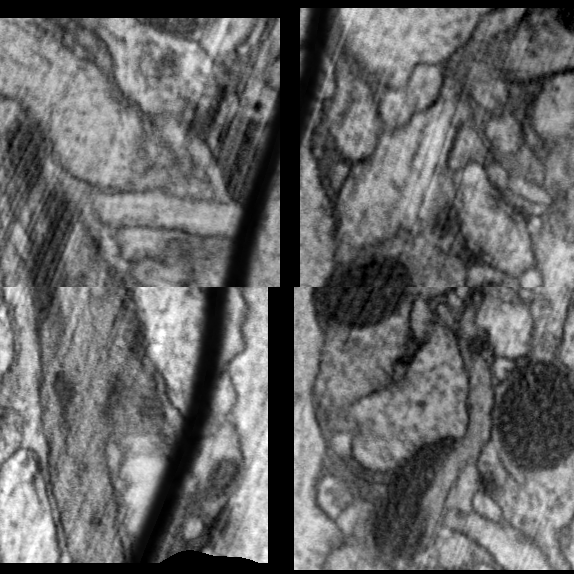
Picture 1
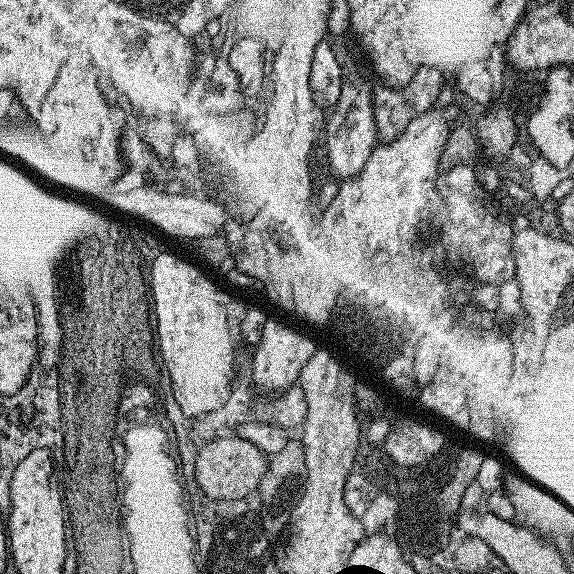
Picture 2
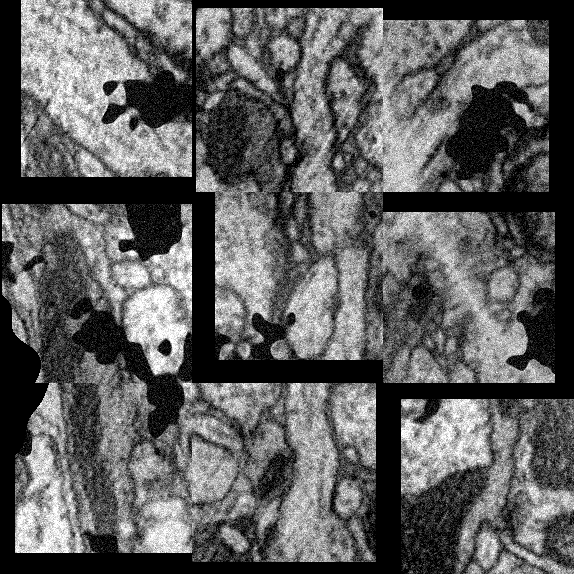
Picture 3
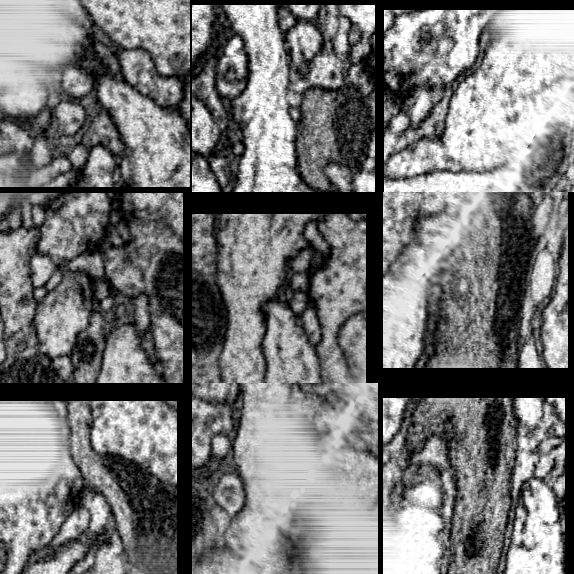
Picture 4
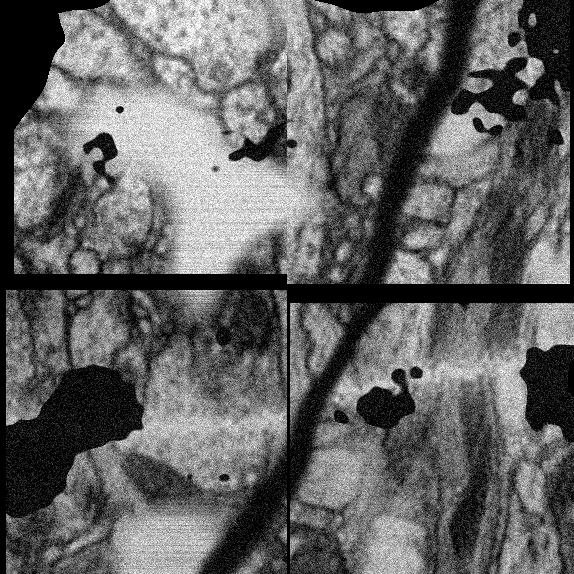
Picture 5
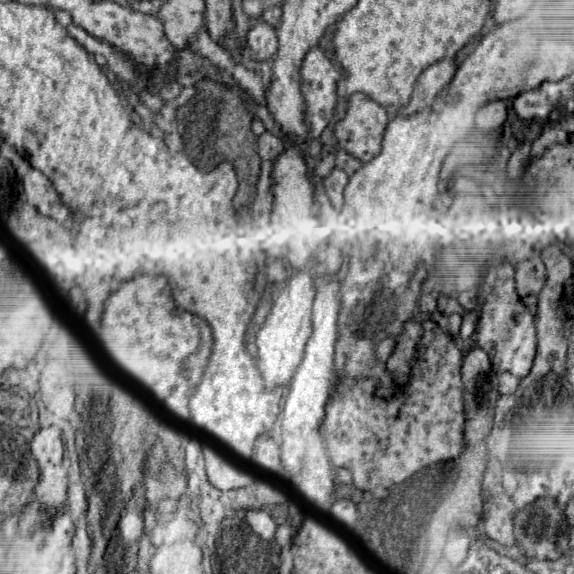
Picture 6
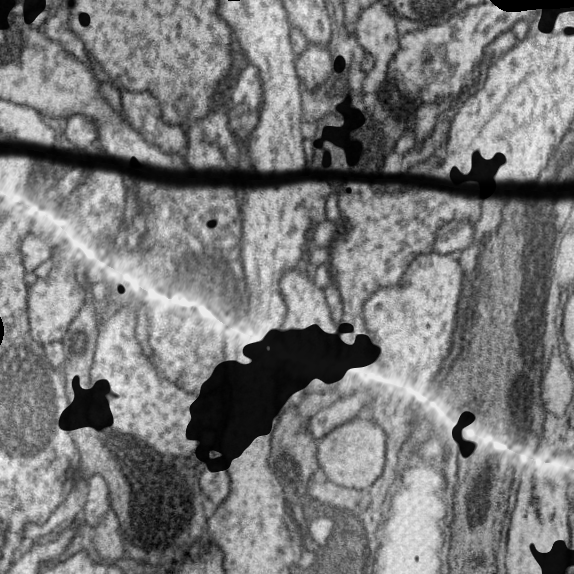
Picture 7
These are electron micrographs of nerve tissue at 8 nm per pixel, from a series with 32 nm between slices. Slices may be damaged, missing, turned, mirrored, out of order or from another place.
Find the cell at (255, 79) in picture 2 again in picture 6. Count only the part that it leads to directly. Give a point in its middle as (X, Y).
(263, 40)

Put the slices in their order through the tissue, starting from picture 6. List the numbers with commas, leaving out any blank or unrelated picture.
6, 3, 5, 7, 4, 1, 2

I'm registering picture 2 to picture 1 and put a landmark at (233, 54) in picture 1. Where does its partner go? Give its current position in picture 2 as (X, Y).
(205, 35)

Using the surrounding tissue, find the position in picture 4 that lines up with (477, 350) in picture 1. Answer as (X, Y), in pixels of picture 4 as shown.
(86, 350)

